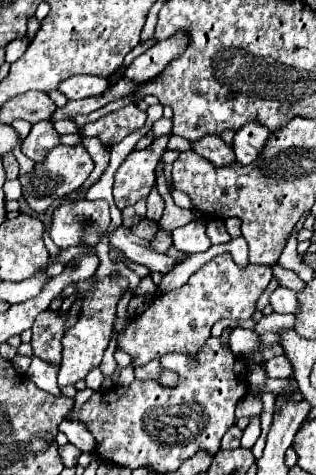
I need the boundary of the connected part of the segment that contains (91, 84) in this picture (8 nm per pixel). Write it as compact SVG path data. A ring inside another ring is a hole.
M73 75L71 79L65 79L59 85L59 91L67 95L67 99L85 99L85 97L97 97L105 93L107 87L109 81L97 75Z

